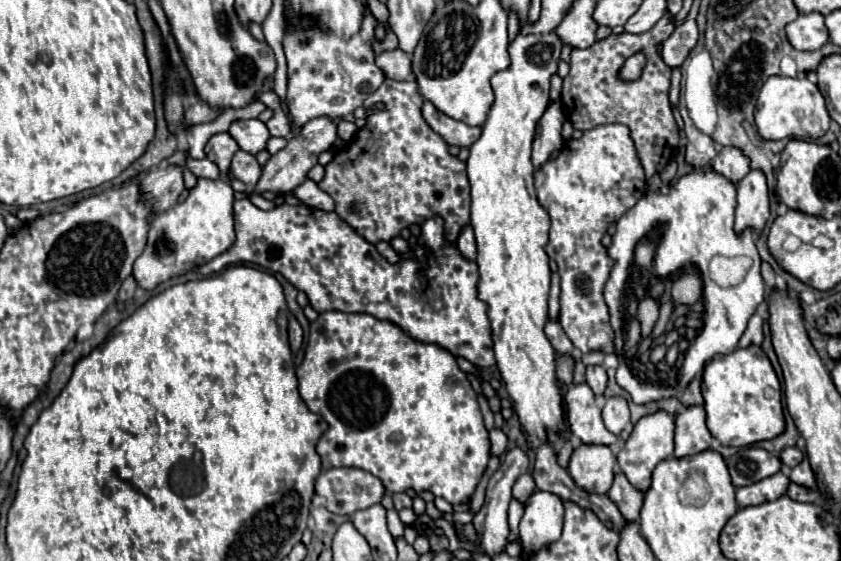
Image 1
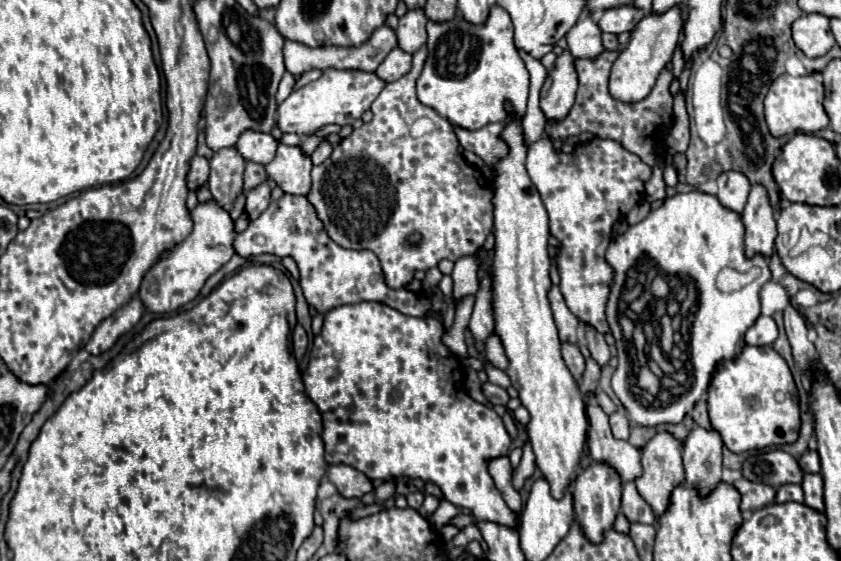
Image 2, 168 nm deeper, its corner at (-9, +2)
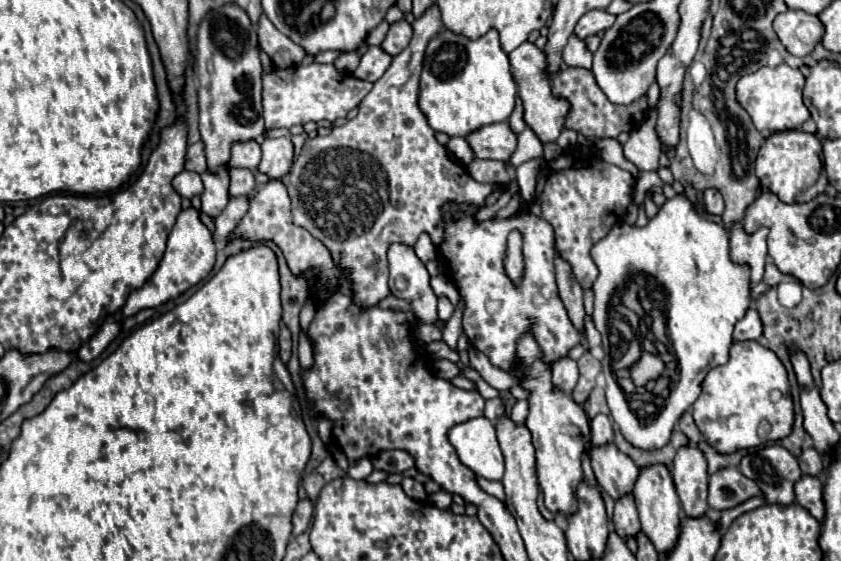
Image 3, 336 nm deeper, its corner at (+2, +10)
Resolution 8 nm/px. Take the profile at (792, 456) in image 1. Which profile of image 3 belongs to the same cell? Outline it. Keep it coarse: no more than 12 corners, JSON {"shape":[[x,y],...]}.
{"shape":[[807,448],[797,458],[803,474],[819,476],[823,470],[821,454]]}

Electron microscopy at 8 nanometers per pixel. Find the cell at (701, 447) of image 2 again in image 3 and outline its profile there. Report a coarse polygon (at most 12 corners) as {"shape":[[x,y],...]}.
{"shape":[[697,444],[673,460],[687,516],[707,512],[707,460]]}

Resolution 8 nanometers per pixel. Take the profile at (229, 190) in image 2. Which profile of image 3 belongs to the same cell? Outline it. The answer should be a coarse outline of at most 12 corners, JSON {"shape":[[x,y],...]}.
{"shape":[[229,170],[201,174],[201,210],[217,216],[229,202]]}

